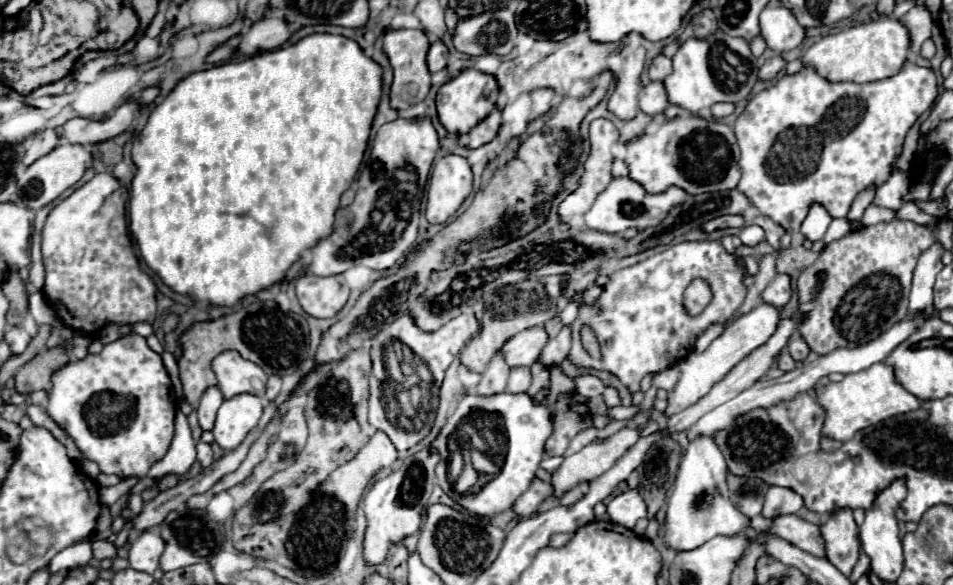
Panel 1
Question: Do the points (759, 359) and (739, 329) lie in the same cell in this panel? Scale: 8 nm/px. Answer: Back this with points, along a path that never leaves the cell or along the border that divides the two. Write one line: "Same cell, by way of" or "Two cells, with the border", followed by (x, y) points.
Two cells, with the border (732, 368), (744, 360), (758, 346), (765, 344), (774, 332)

